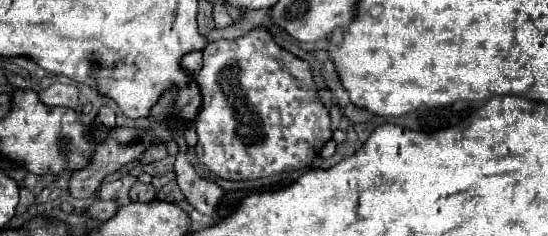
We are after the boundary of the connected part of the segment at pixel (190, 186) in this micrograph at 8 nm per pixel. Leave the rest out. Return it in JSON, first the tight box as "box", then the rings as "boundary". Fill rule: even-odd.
{"box":[175,152,223,214],"boundary":[[[181,152],[177,156],[175,162],[175,178],[179,184],[179,190],[185,194],[185,200],[199,210],[201,214],[215,214],[217,210],[217,202],[223,196],[223,190],[215,184],[215,182],[207,182],[203,180],[195,168],[189,164],[189,160],[185,158],[185,152]]]}

